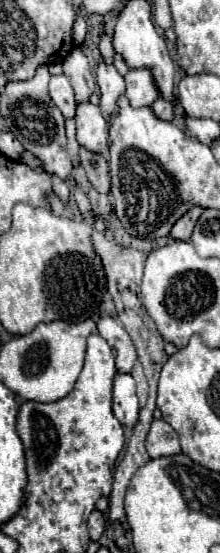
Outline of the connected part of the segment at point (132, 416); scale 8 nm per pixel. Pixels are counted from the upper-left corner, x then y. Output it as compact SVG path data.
M117 372L113 383L113 414L123 426L133 428L139 418L135 380L131 374Z

